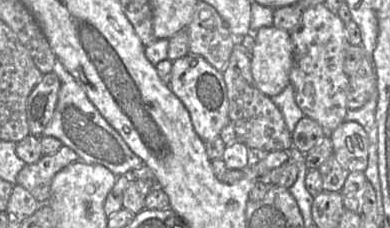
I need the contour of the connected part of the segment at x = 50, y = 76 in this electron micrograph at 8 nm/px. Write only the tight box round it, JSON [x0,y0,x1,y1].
[26,71,60,137]

